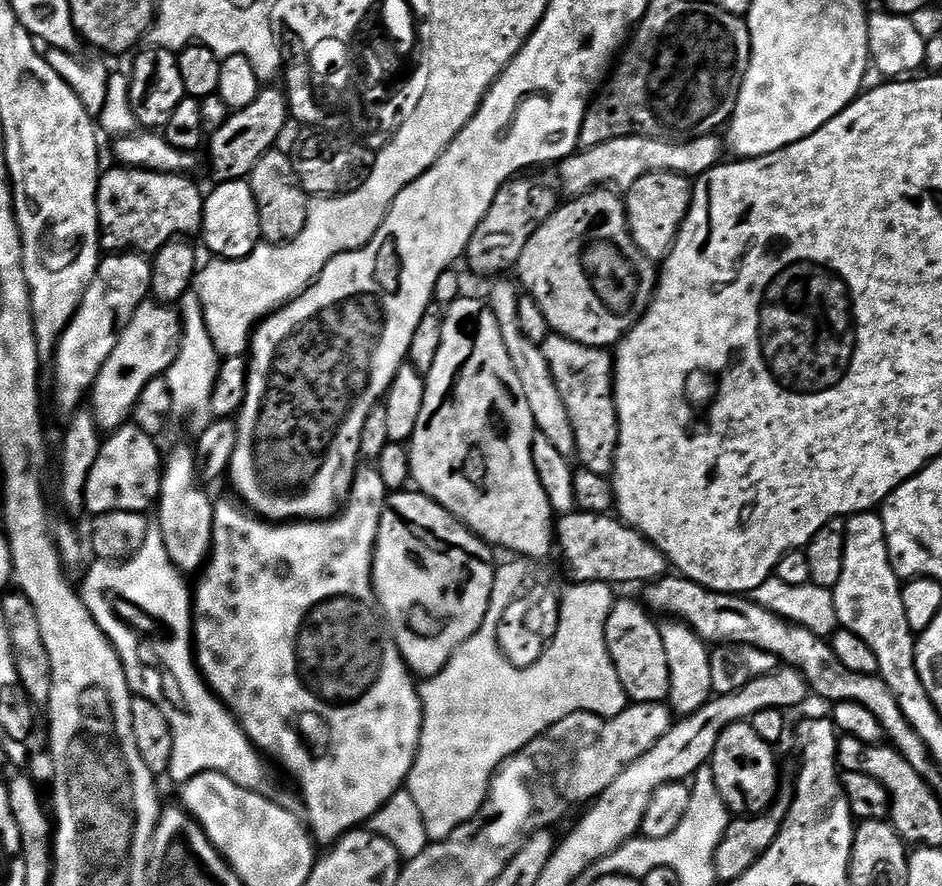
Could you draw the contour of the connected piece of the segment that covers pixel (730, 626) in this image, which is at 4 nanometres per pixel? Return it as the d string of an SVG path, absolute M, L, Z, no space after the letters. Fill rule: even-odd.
M665 574L659 580L653 580L643 592L642 604L649 613L657 617L668 616L664 618L687 624L709 646L743 646L748 650L761 648L762 651L777 656L787 667L796 669L808 683L809 689L815 695L817 692L822 699L832 700L836 704L866 702L865 709L874 714L882 727L888 725L888 720L900 720L904 717L897 696L891 692L883 678L879 675L854 674L854 670L846 670L846 666L838 662L831 643L825 637L776 616L755 599L727 592L709 592L695 580L679 574Z

